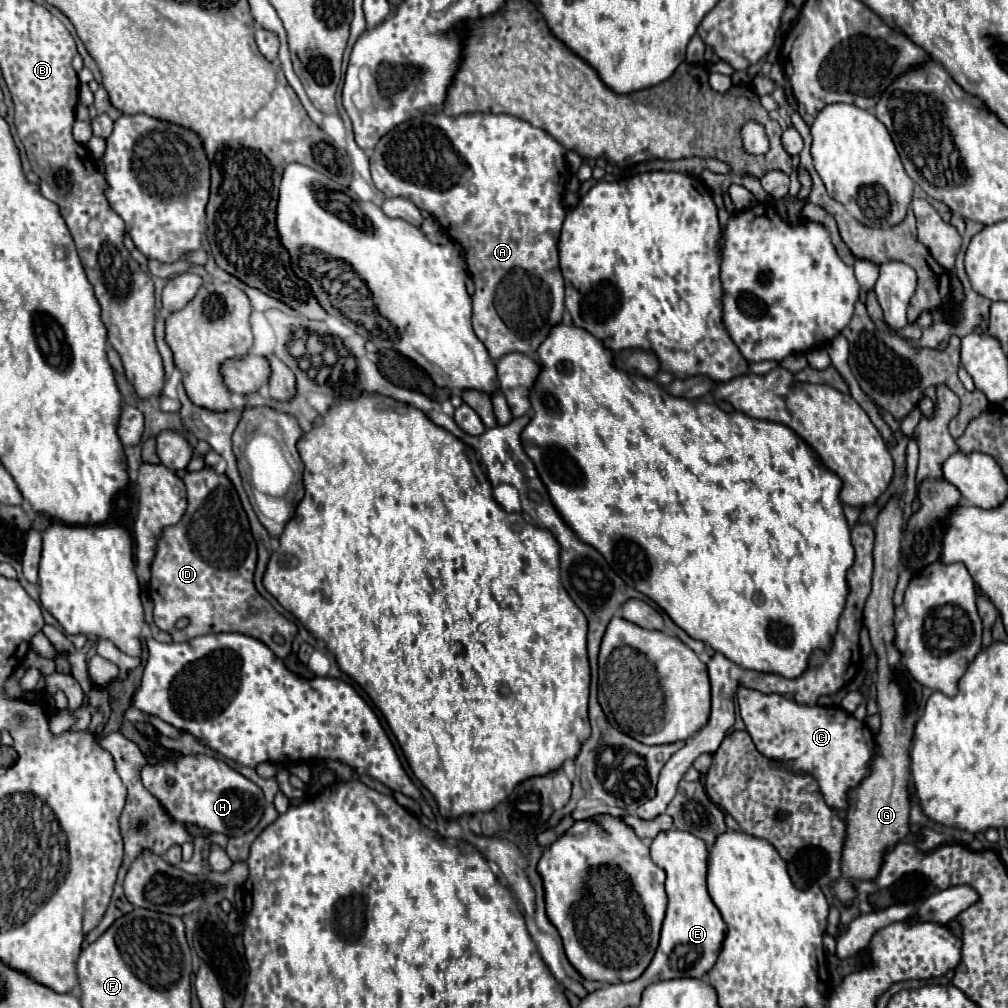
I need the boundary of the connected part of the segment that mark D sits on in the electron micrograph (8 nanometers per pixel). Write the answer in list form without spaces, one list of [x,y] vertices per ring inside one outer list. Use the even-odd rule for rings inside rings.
[[[203,468],[199,472],[187,472],[183,476],[187,488],[187,512],[179,524],[165,528],[163,536],[157,544],[157,554],[151,564],[151,580],[149,580],[149,596],[153,600],[153,618],[155,624],[171,634],[173,642],[187,642],[191,638],[213,634],[213,632],[239,632],[251,638],[257,638],[277,654],[277,658],[285,658],[291,652],[291,642],[297,634],[297,626],[287,620],[283,614],[275,612],[275,608],[255,590],[253,572],[257,564],[257,548],[253,534],[249,530],[247,514],[239,502],[239,496],[231,484],[231,480],[223,474],[215,474],[213,468]],[[179,618],[189,618],[189,626],[177,630],[175,624]]]

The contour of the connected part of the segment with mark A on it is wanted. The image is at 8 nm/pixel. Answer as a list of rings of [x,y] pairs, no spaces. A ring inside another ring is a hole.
[[[473,112],[473,114],[461,114],[461,116],[445,116],[445,114],[421,114],[417,118],[411,118],[409,122],[403,122],[401,126],[395,126],[385,134],[373,154],[371,154],[371,176],[373,184],[379,192],[383,192],[387,198],[403,196],[409,198],[419,210],[429,210],[431,216],[441,224],[441,228],[457,240],[467,258],[467,270],[475,282],[475,296],[473,296],[473,330],[477,338],[487,344],[487,352],[491,360],[499,360],[503,354],[509,352],[523,352],[523,354],[535,354],[539,344],[547,338],[549,328],[561,322],[563,316],[563,276],[559,270],[559,250],[557,242],[561,236],[561,226],[565,220],[565,206],[563,206],[563,192],[565,192],[565,178],[569,178],[567,162],[565,162],[565,148],[551,138],[545,130],[531,126],[529,122],[509,116],[509,114],[485,114],[485,112]]]

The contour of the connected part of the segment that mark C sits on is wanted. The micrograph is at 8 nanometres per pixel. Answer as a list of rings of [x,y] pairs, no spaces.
[[[747,688],[737,690],[737,702],[747,732],[761,754],[779,760],[789,770],[811,774],[831,808],[847,808],[847,792],[869,774],[869,762],[873,760],[875,740],[865,722],[855,720],[843,708],[801,706],[785,696],[765,696]]]

